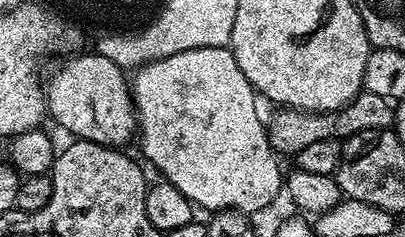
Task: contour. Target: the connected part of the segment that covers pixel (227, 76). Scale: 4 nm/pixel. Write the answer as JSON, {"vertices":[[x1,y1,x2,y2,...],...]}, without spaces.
{"vertices":[[202,47,201,49,182,51,181,54,170,55,168,58,160,58,140,66,135,70,134,76,136,78,131,78,130,88,132,90,132,103,136,107,138,142,140,141,140,149,144,152,145,158,143,157,143,160,145,162,152,161,153,167,161,173,159,176,163,180,169,181,174,187,178,187,178,191,182,195,186,195,186,199,192,202,193,206,200,208,201,205,202,208,208,209,207,211,234,209,245,215,253,215,252,213,258,212,259,209,266,208,279,193,281,196,282,173,280,177,280,165,276,162,278,154,268,142,266,121,265,118,264,121,260,118,260,109,256,106,258,94,246,79,246,75,242,75,231,48]]}

